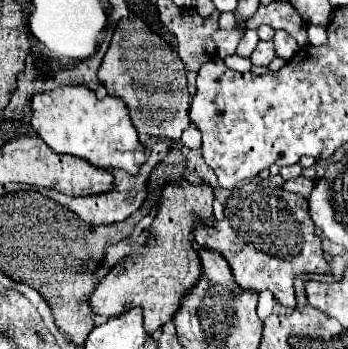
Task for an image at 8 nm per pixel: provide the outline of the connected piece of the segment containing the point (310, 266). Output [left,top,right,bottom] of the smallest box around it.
[195,183,331,305]

